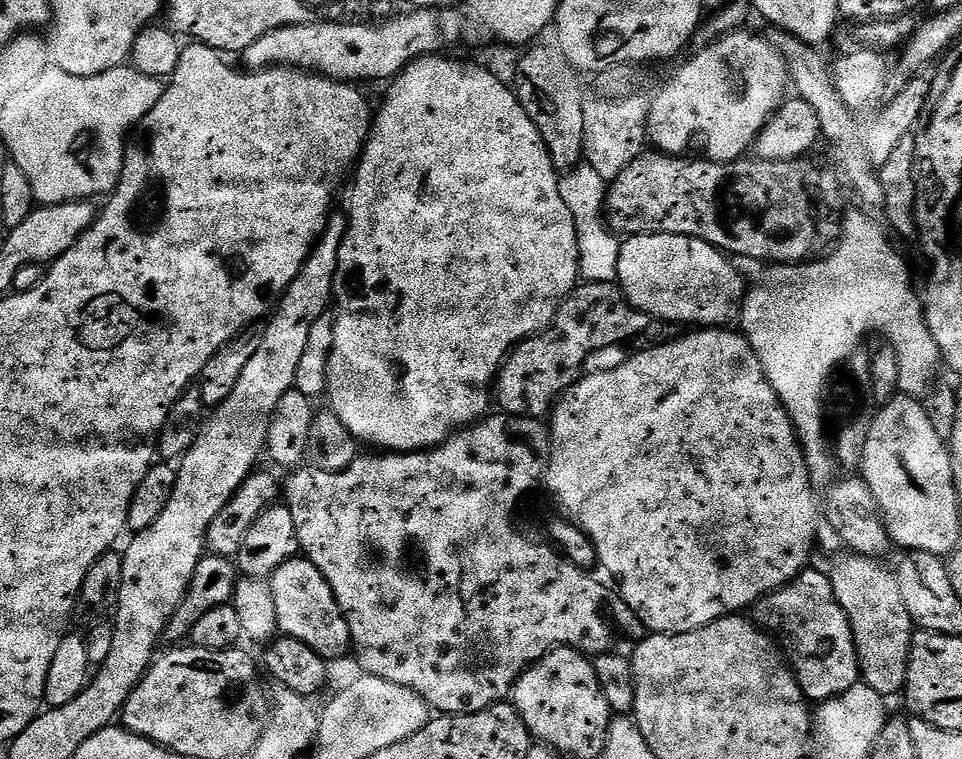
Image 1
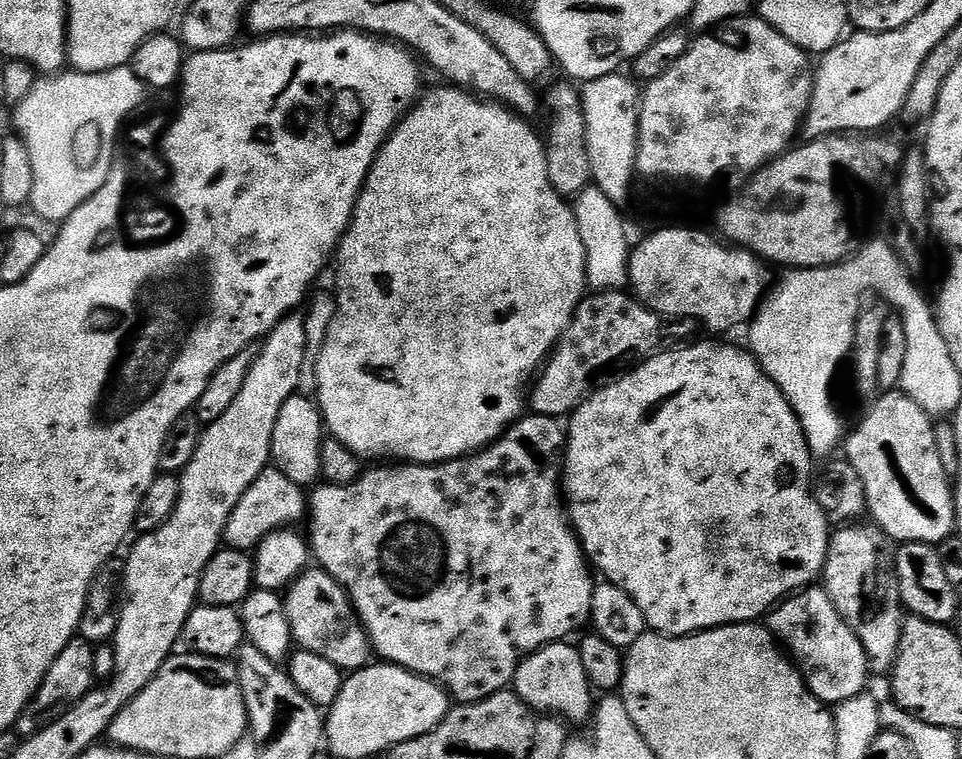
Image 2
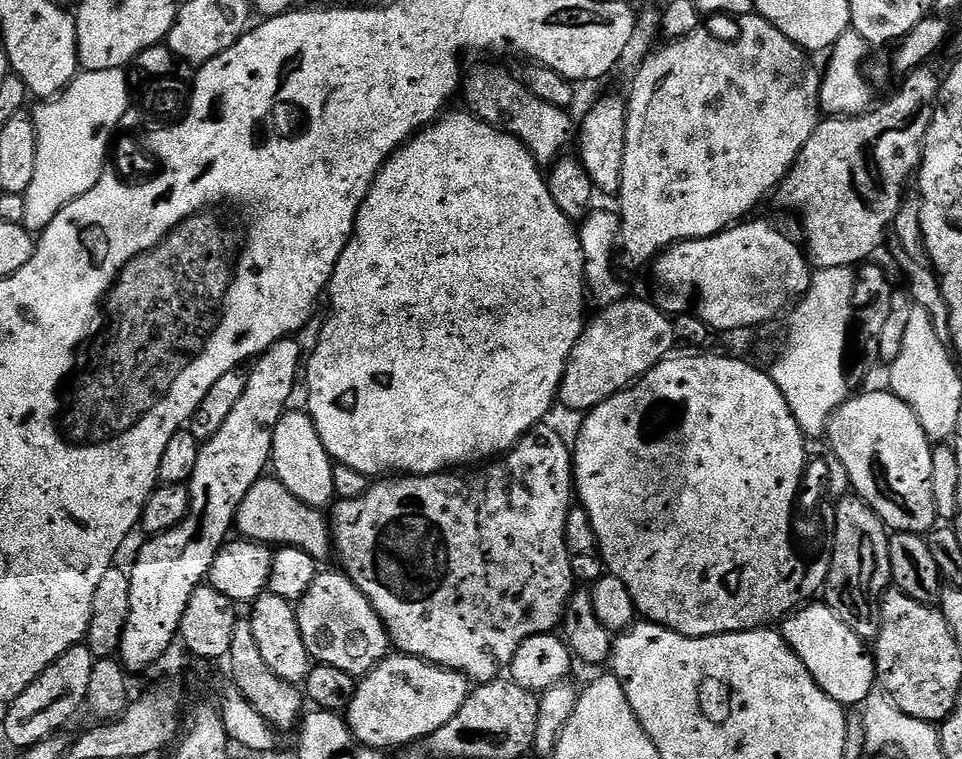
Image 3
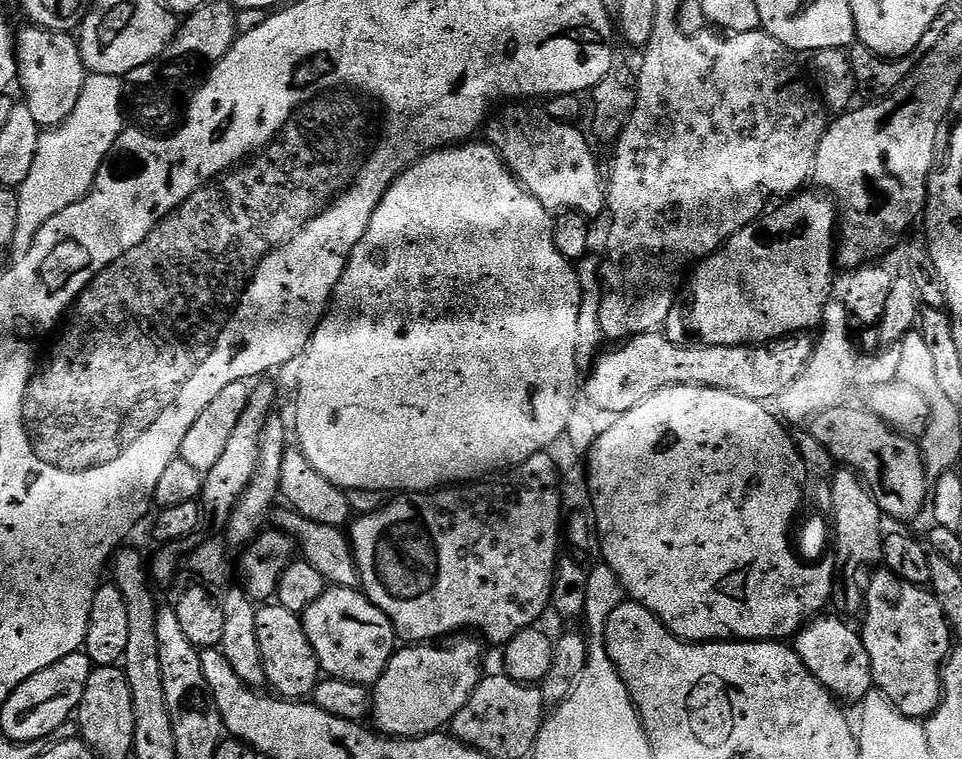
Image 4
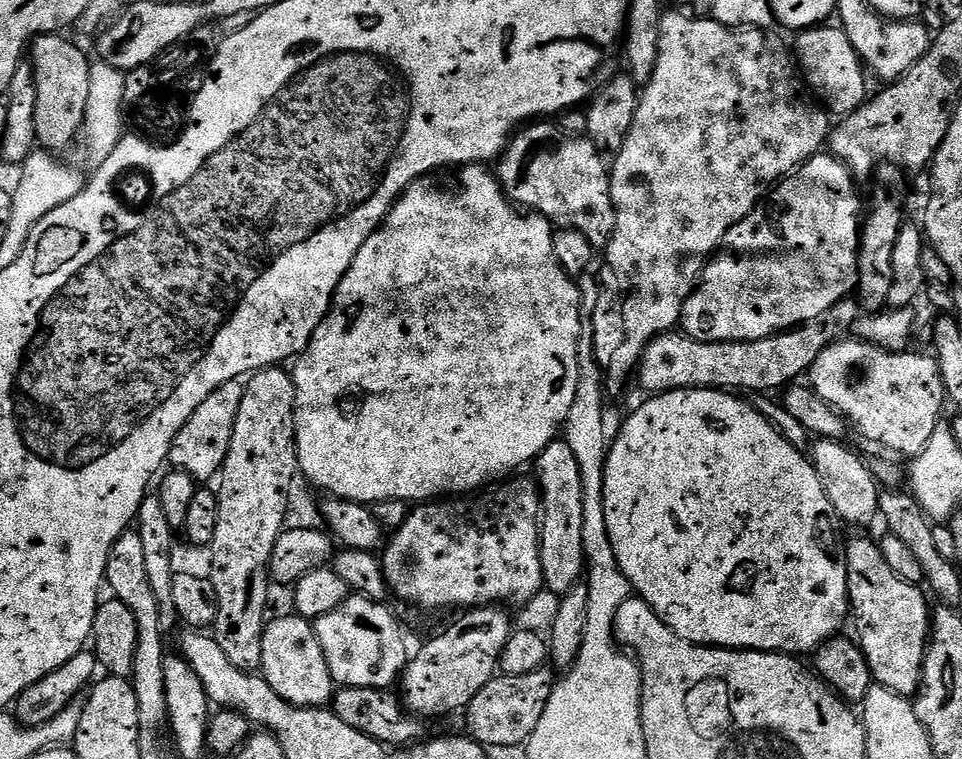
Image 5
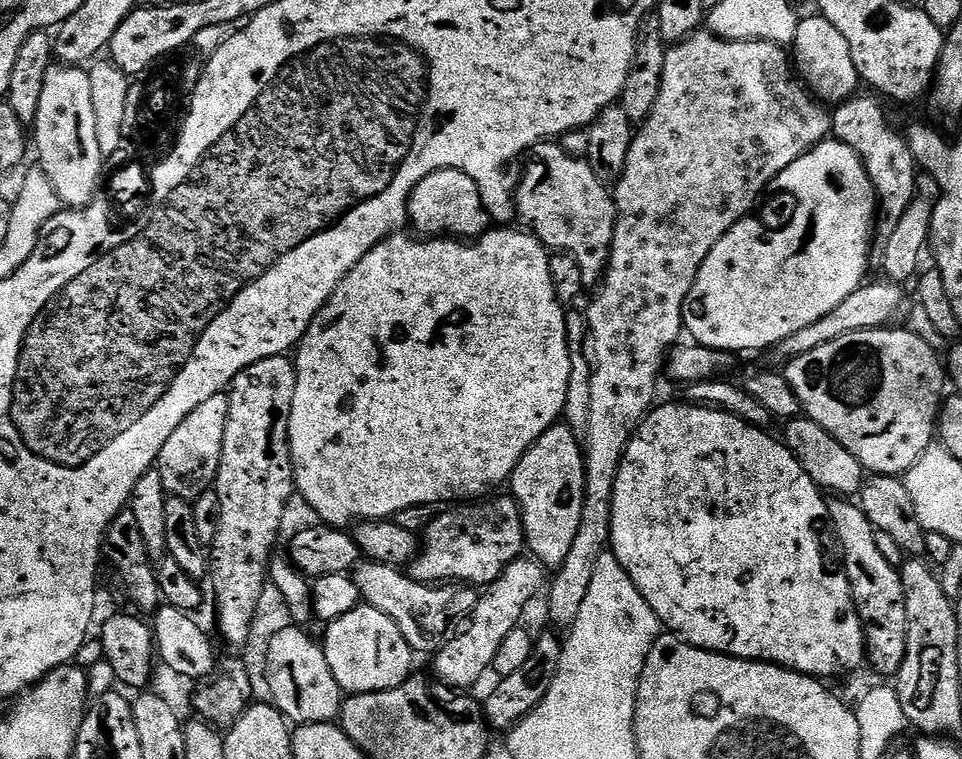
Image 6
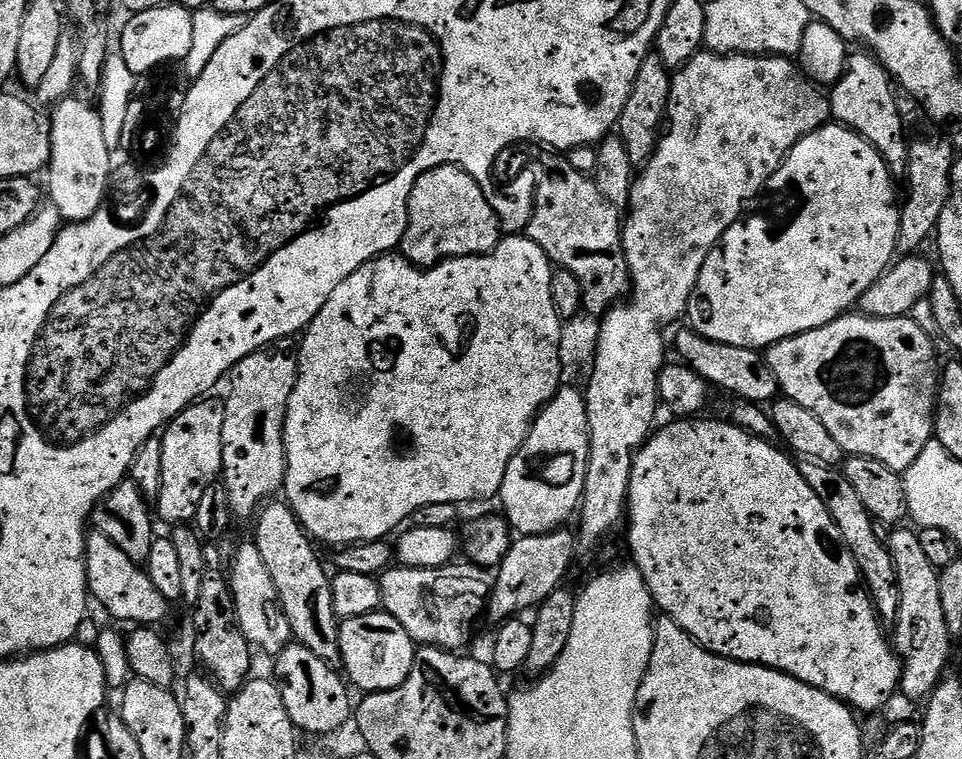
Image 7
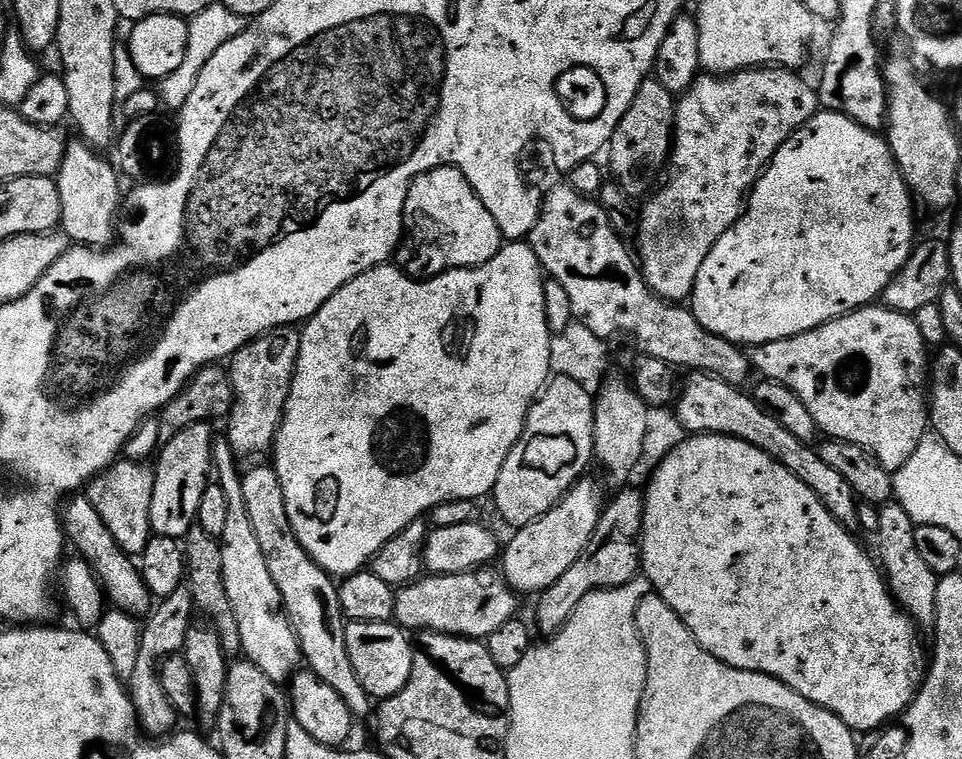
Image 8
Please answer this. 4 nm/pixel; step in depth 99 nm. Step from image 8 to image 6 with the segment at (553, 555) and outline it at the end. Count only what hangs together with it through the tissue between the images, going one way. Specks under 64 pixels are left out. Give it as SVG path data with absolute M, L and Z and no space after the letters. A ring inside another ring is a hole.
M535 558L515 560L494 583L487 585L480 592L480 601L472 616L461 627L450 643L435 653L436 676L441 684L447 684L453 690L468 690L471 684L476 684L484 675L489 675L494 654L498 654L498 646L509 636L510 630L521 627L524 611L528 603L546 588L546 569Z

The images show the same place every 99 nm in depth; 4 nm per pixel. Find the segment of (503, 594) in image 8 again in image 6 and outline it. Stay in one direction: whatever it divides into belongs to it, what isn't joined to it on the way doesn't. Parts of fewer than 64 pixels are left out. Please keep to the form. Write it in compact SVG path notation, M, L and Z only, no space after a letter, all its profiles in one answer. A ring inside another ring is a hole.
M373 560L357 564L354 579L360 590L361 601L374 610L382 610L386 618L394 621L416 654L420 652L435 654L446 647L462 625L471 618L476 603L480 601L480 592L471 584L463 582L423 584L407 571Z

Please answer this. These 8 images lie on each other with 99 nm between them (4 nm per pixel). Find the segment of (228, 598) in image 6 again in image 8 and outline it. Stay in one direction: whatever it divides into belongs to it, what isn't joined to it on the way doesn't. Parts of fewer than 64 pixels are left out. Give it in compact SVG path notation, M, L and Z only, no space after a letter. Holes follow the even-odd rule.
M289 326L286 328L275 328L269 332L264 332L258 339L250 341L246 346L242 346L242 350L238 350L232 357L230 357L230 375L232 377L232 389L234 390L234 406L232 412L226 417L226 425L228 424L228 433L226 433L226 439L233 452L237 457L244 458L244 456L256 456L252 458L260 458L263 452L271 453L273 451L276 435L280 433L280 424L284 420L284 407L288 401L288 395L292 389L292 383L294 382L294 374L296 373L296 363L298 362L298 354L300 353L300 332L295 327Z

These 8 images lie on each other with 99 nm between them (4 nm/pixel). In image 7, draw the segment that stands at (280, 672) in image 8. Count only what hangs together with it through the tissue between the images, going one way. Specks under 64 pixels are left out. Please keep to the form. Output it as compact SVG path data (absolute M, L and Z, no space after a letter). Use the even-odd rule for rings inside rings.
M248 542L237 550L232 560L230 583L240 629L253 649L260 651L261 648L264 652L279 654L286 645L293 643L290 622L280 605L274 578L270 578L270 573L266 571L266 562L262 562L262 554L258 554L255 543Z

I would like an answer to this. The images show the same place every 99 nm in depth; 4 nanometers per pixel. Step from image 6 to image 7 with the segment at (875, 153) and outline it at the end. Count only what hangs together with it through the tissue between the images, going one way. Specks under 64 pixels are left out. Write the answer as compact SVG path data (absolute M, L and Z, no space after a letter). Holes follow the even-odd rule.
M860 50L857 56L849 55L847 68L840 80L830 88L832 120L866 138L866 142L870 142L870 146L882 154L893 177L904 178L908 174L910 139L908 140L908 132L904 129L904 116L900 113L895 91L897 89L892 77L875 56L864 50Z

